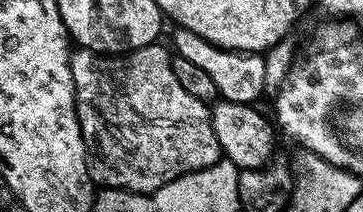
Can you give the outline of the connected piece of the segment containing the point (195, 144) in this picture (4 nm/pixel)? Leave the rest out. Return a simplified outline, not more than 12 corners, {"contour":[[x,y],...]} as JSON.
{"contour":[[169,49],[71,55],[96,186],[156,193],[220,161]]}

